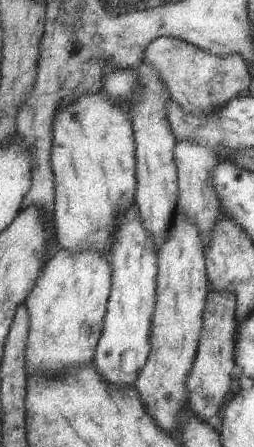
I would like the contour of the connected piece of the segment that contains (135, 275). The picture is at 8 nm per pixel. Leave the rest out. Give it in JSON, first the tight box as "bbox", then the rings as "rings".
{"bbox":[93,209,157,387],"rings":[[[129,209],[117,227],[111,247],[111,289],[107,299],[107,311],[103,319],[103,331],[95,347],[93,371],[111,387],[131,387],[149,355],[151,317],[155,311],[155,279],[157,279],[157,253],[149,235],[143,231],[135,209]]]}

